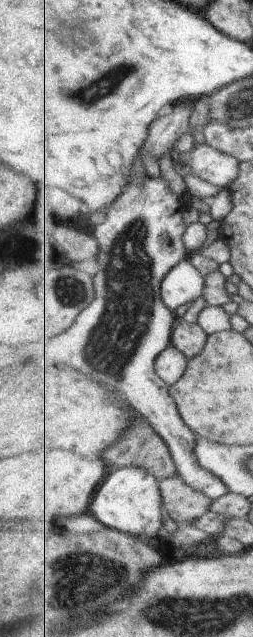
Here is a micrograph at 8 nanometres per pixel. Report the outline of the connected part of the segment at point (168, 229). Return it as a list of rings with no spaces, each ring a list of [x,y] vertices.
[[[146,174],[141,183],[132,182],[129,185],[116,203],[109,208],[105,219],[92,230],[100,248],[98,255],[100,268],[94,276],[97,296],[77,317],[73,327],[52,339],[51,344],[54,346],[52,354],[56,361],[92,376],[126,398],[169,445],[178,475],[194,489],[205,493],[214,501],[230,493],[229,487],[221,477],[199,462],[198,435],[181,416],[181,411],[169,392],[169,385],[158,375],[156,369],[157,357],[173,345],[173,333],[177,322],[177,313],[163,300],[161,285],[165,277],[175,268],[174,265],[189,259],[191,254],[184,243],[184,233],[188,226],[181,214],[187,207],[190,207],[190,201],[179,196],[177,198],[164,177],[150,177]]]

